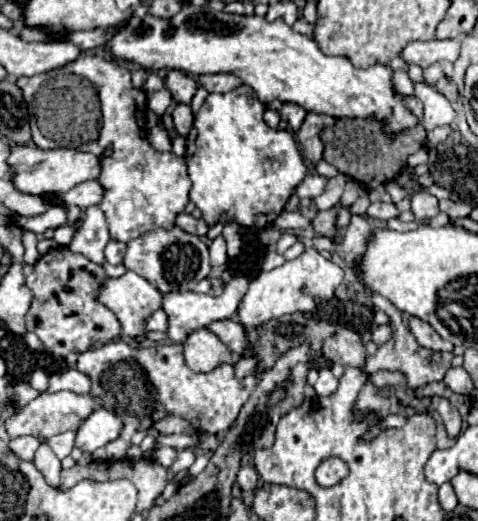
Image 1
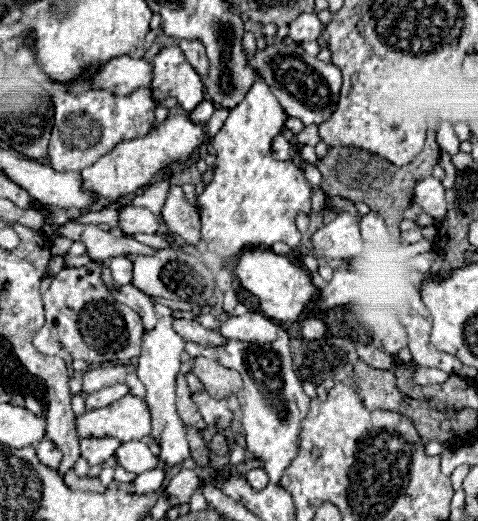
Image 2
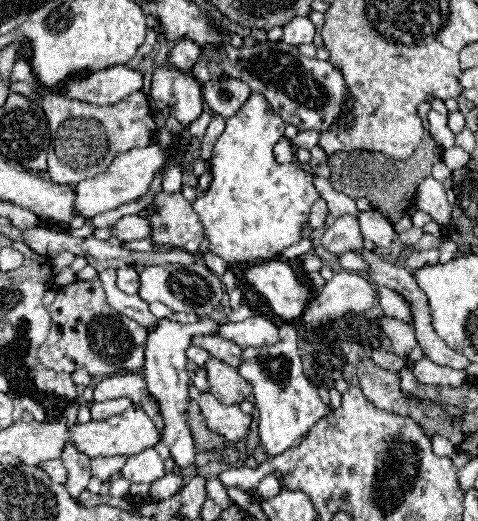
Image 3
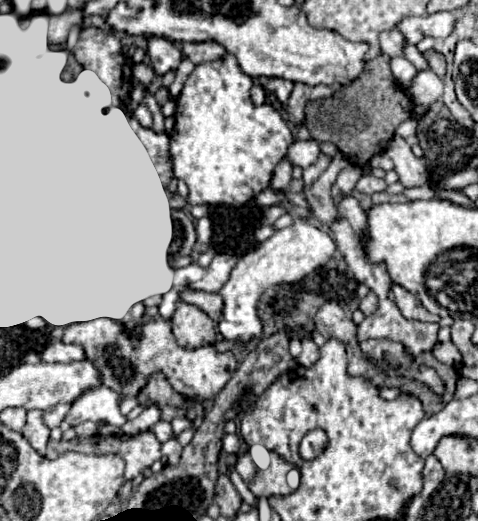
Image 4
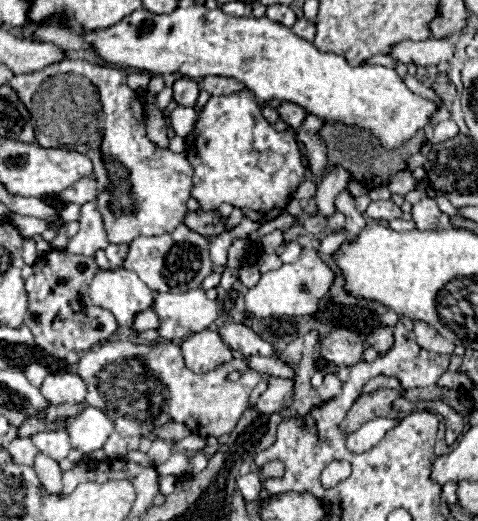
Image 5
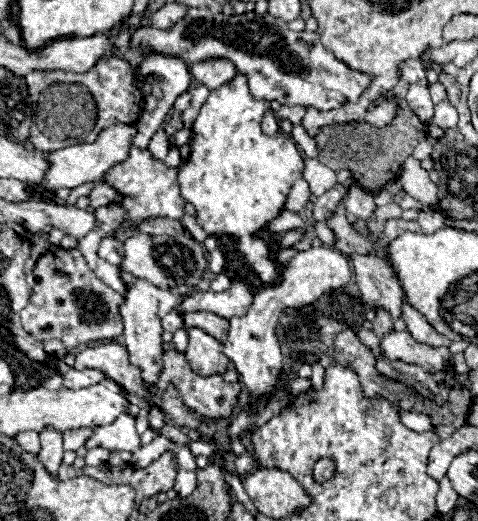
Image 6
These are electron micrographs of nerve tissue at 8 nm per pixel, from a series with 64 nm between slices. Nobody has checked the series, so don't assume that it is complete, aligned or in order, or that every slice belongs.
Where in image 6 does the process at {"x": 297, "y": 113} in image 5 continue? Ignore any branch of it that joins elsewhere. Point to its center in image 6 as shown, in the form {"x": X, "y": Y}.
{"x": 295, "y": 115}

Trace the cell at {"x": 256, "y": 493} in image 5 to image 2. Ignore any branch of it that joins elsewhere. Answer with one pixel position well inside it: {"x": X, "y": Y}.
{"x": 257, "y": 479}

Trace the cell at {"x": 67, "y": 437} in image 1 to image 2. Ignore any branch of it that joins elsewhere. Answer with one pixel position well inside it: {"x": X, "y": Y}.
{"x": 96, "y": 452}

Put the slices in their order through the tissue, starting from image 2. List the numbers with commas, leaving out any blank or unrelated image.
2, 3, 6, 4, 1, 5

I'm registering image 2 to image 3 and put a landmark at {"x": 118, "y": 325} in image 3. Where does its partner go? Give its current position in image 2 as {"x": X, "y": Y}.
{"x": 111, "y": 314}

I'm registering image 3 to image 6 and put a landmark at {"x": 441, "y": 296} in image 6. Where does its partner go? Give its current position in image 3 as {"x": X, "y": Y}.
{"x": 461, "y": 320}

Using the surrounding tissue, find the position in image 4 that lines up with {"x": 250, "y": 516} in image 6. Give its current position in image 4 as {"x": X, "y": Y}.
{"x": 237, "y": 489}

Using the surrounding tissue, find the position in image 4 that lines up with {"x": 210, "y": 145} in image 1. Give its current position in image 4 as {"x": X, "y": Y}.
{"x": 197, "y": 118}

